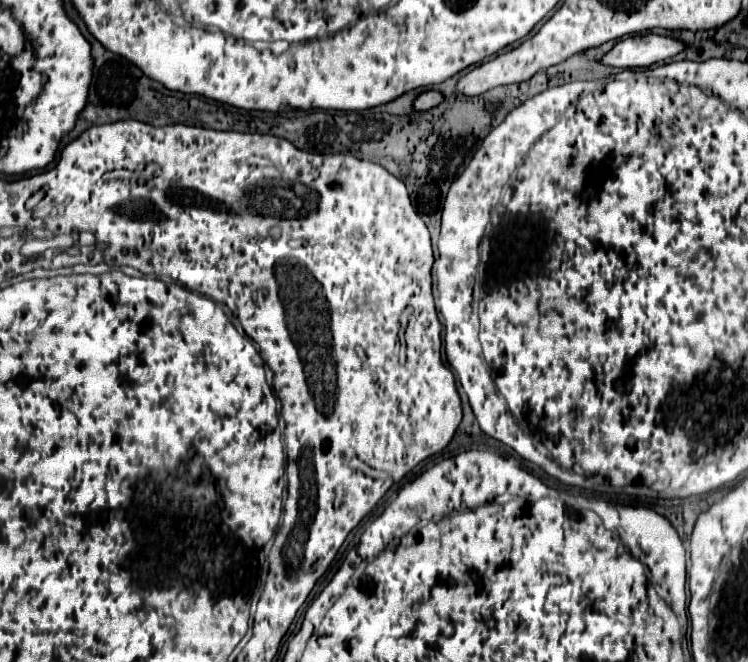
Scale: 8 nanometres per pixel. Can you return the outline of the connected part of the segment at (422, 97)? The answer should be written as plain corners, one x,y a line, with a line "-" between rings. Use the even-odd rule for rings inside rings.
427,90
419,94
415,100
415,110
431,110
433,106
439,106
443,102
443,94
439,90

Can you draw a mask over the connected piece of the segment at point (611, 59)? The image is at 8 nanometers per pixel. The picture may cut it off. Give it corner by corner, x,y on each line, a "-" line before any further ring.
635,34
617,42
601,62
615,68
647,68
655,62
669,60
683,50
685,42
677,38
659,34

